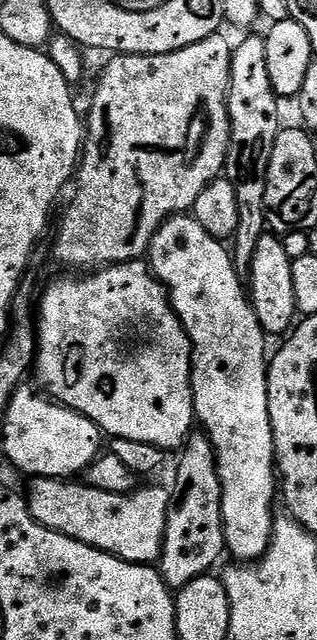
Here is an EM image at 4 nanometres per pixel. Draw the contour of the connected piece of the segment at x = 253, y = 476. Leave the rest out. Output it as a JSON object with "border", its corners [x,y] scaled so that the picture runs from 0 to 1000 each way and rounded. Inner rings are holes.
{"border":[[[606,334],[546,336],[498,358],[470,384],[464,409],[483,419],[483,427],[495,431],[495,438],[530,455],[533,472],[546,475],[546,488],[555,489],[565,502],[584,511],[584,519],[596,523],[596,538],[609,541],[609,647],[631,672],[644,673],[650,683],[666,689],[672,706],[678,708],[678,720],[685,722],[685,738],[697,747],[697,806],[703,808],[710,861],[719,866],[735,866],[748,872],[738,875],[760,883],[820,875],[833,869],[839,858],[845,858],[849,847],[861,838],[861,813],[868,809],[861,778],[877,778],[880,773],[874,716],[868,714],[868,689],[861,688],[855,645],[849,644],[849,609],[842,608],[849,570],[842,566],[842,548],[836,555],[839,520],[817,508],[817,495],[804,489],[789,463],[779,459],[776,444],[748,430],[726,388],[700,375],[666,370],[666,364],[653,364],[653,358],[640,358],[640,352],[628,352],[628,345],[609,341]]]}

